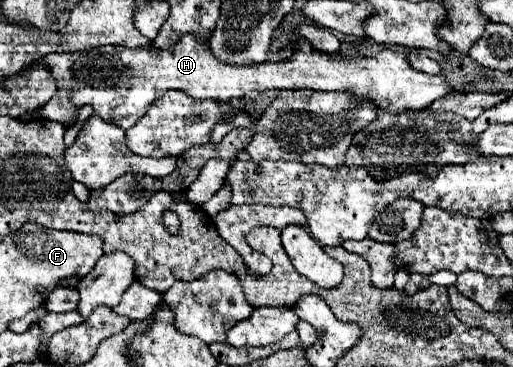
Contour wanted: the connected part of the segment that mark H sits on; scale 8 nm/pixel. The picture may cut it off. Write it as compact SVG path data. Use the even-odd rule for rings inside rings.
M185 35L183 41L179 41L171 49L155 49L155 47L143 47L143 49L129 49L121 45L103 45L95 47L89 51L79 51L79 53L51 53L45 57L47 65L55 73L57 79L57 95L47 103L47 107L41 107L41 117L57 121L65 127L71 127L75 121L77 109L81 105L91 105L99 117L103 117L109 123L115 123L123 129L133 127L143 111L159 99L165 91L169 89L179 89L185 91L187 95L195 99L215 99L215 101L229 101L235 97L247 97L253 91L267 91L267 89L315 89L315 91L351 91L359 99L371 99L377 107L389 109L393 113L399 113L403 109L423 109L429 103L455 93L453 87L447 85L443 75L429 75L421 73L411 67L407 55L403 51L379 51L373 57L353 57L353 59L343 59L343 57L323 57L323 55L313 55L311 53L311 43L303 39L301 49L297 55L293 55L289 61L279 61L279 63L259 63L255 67L229 67L227 63L219 63L209 53L207 41Z

